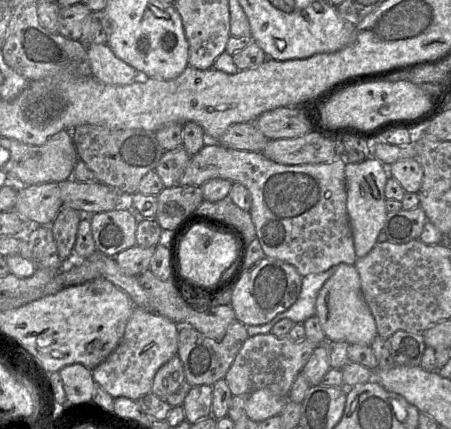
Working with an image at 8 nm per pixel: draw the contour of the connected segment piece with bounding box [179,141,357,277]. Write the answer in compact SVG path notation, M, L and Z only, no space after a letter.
M208 141L191 157L179 180L179 185L202 186L214 178L244 185L251 193L252 205L249 212L264 255L294 266L298 273L305 277L309 274L324 272L340 263L354 265L357 259L346 209L345 165L346 161L339 158L324 164L279 164L268 159L261 152L236 150L221 145L217 141Z

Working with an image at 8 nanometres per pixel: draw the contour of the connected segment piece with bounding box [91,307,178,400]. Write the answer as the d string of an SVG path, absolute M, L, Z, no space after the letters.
M135 307L128 320L124 335L116 349L91 370L95 383L113 398L126 397L137 400L151 392L158 369L177 355L178 325L150 309Z

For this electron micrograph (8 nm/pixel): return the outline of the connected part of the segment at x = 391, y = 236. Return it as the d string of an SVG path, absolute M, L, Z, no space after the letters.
M419 206L411 210L400 209L387 213L382 231L388 241L403 244L418 239L426 222L427 217Z

